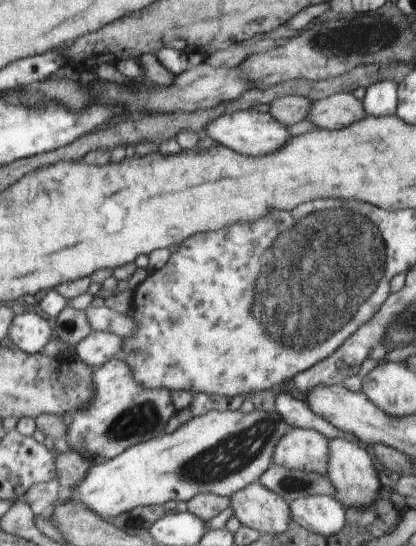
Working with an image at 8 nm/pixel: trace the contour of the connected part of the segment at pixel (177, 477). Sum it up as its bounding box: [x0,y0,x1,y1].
[66,409,291,520]

